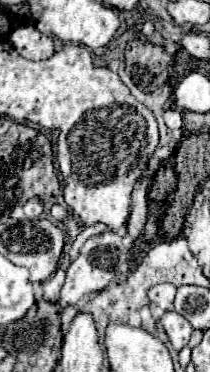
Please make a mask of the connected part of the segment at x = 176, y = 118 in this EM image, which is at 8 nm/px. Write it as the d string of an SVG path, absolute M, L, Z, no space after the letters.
M174 108L166 110L166 114L164 114L164 122L166 122L166 126L168 126L170 130L178 130L178 128L182 128L182 114L180 114L180 110L174 110Z

